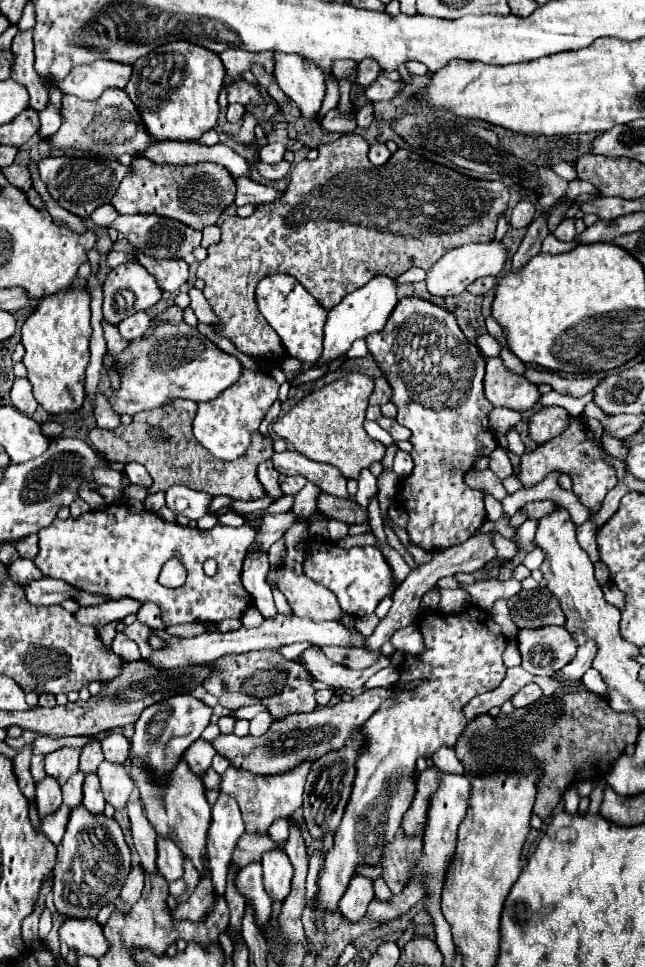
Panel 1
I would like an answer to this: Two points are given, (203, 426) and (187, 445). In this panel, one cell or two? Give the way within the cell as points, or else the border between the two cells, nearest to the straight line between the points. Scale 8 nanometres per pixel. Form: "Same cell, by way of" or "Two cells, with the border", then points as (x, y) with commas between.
Two cells, with the border (197, 403), (192, 431), (199, 444), (202, 444), (215, 458), (222, 461), (238, 460), (241, 456), (246, 455), (251, 447), (253, 436), (257, 434)

